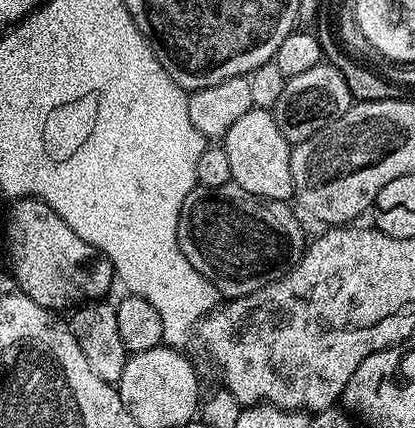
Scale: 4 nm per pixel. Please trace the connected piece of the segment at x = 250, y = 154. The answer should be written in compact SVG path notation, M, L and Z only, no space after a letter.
M253 106L223 137L223 146L231 164L231 177L247 193L264 199L293 199L293 178L291 177L291 157L293 147L279 133L272 110Z

